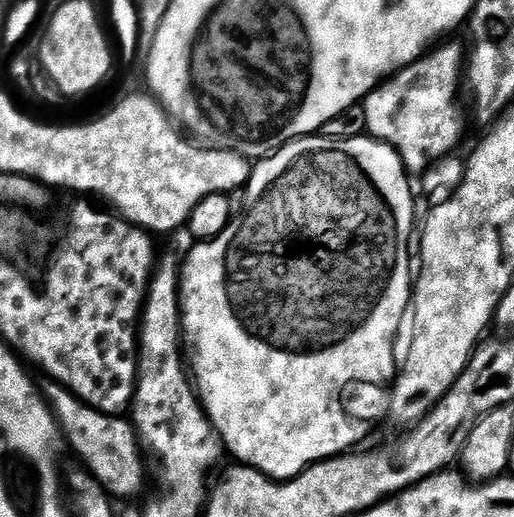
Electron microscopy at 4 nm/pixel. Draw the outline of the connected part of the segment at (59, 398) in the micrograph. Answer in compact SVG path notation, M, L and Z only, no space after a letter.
M48 381L45 384L45 387L42 387L44 401L58 427L64 430L69 445L76 450L77 457L88 466L87 474L113 496L134 494L140 483L142 451L131 422L120 415L107 415L105 411L86 405L60 383Z

